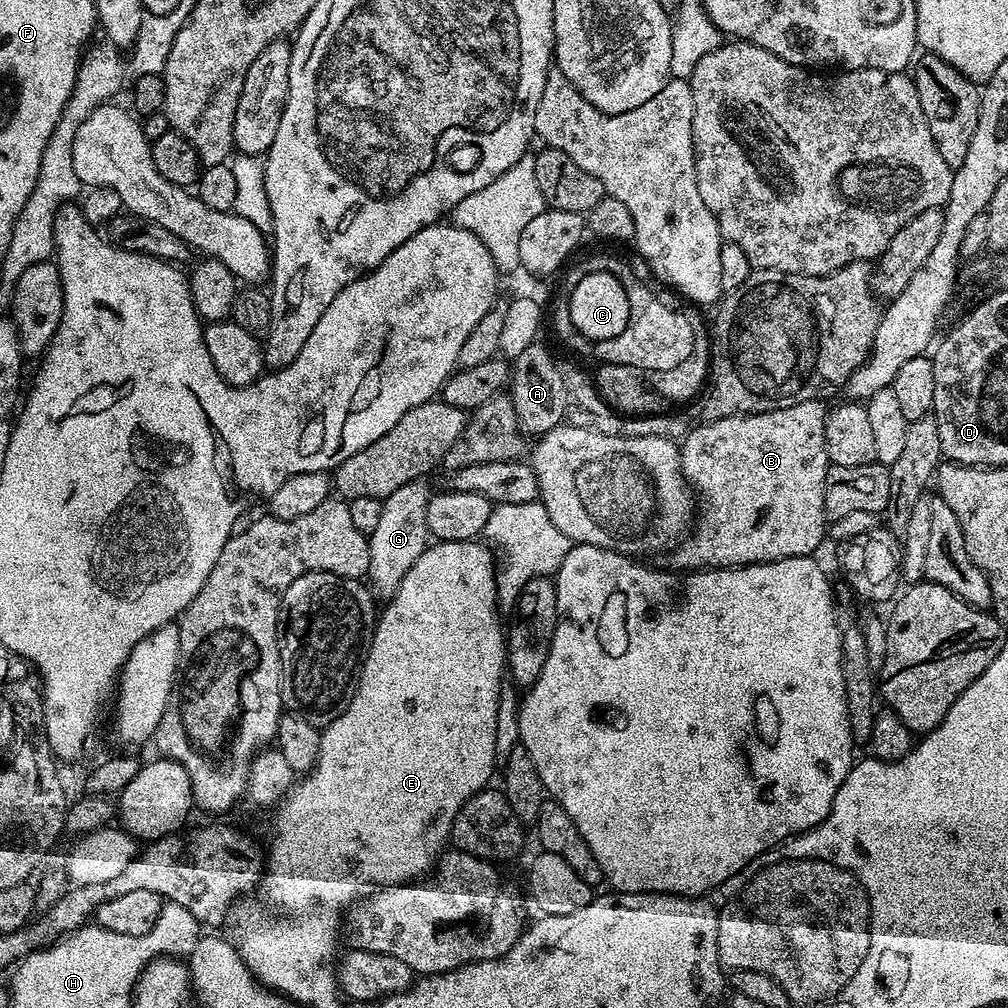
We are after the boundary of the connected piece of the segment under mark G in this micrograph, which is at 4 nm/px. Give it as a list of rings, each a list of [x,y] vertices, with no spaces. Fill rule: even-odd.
[[[423,479],[411,480],[398,486],[398,490],[394,490],[394,494],[384,497],[378,526],[368,537],[370,566],[366,580],[370,585],[373,597],[379,598],[381,601],[391,600],[398,590],[406,570],[410,570],[410,566],[414,566],[414,562],[418,562],[418,558],[422,558],[422,554],[430,543],[426,526],[426,506],[430,489],[424,483]]]

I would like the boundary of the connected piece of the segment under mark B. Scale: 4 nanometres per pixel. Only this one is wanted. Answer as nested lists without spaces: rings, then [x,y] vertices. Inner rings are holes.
[[[811,400],[769,412],[708,420],[684,444],[682,440],[684,479],[708,499],[708,505],[691,531],[667,553],[667,567],[686,573],[812,556],[824,536],[826,540],[824,491],[830,465],[824,430],[828,414],[825,401]]]

